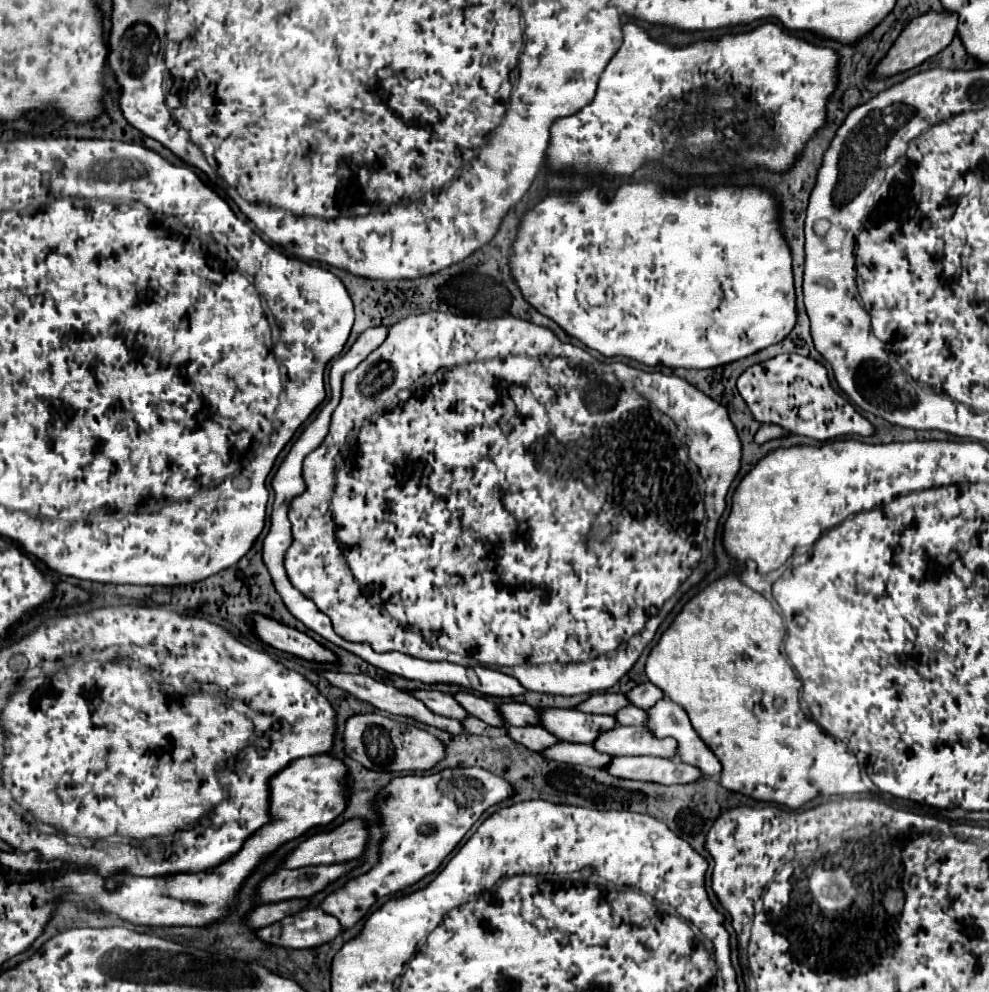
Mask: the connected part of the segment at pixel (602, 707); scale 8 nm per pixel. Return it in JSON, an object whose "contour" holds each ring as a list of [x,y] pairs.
{"contour":[[[594,693],[586,701],[576,705],[574,709],[584,711],[584,713],[612,715],[612,713],[616,713],[616,709],[622,709],[626,705],[628,705],[628,701],[626,701],[626,697],[622,693]]]}

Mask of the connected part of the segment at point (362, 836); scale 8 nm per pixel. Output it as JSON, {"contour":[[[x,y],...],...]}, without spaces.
{"contour":[[[362,819],[344,821],[332,831],[320,831],[292,849],[280,863],[282,869],[304,865],[332,865],[356,859],[366,845],[366,823]]]}

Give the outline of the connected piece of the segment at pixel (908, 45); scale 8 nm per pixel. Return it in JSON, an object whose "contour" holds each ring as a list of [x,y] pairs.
{"contour":[[[924,13],[916,19],[912,19],[908,23],[908,27],[900,33],[900,37],[896,39],[896,43],[892,45],[892,49],[888,51],[888,57],[884,57],[884,61],[880,63],[880,69],[876,69],[876,77],[890,77],[896,75],[900,71],[908,71],[916,65],[920,65],[922,61],[926,61],[928,57],[936,55],[940,49],[948,47],[952,37],[956,35],[956,15],[954,13]]]}

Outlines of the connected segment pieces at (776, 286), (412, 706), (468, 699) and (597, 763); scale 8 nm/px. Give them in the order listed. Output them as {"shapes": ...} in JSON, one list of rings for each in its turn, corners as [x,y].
{"shapes":[[[[630,183],[630,185],[622,185],[616,191],[616,195],[608,199],[598,195],[596,185],[572,197],[548,195],[522,217],[520,231],[512,247],[510,265],[512,265],[512,277],[516,277],[516,283],[520,285],[524,299],[540,313],[546,313],[546,317],[556,321],[568,335],[580,339],[586,347],[596,349],[606,357],[622,355],[650,367],[662,365],[662,367],[684,367],[684,369],[710,369],[710,367],[726,365],[782,341],[796,323],[792,257],[788,257],[788,245],[780,241],[780,233],[776,233],[776,225],[772,225],[772,197],[768,197],[768,191],[760,187],[744,187],[744,189],[694,187],[690,191],[674,195],[674,193],[666,193],[656,183]]],[[[318,669],[316,673],[318,673],[320,677],[324,677],[324,679],[328,679],[330,685],[334,685],[334,687],[350,693],[352,697],[356,697],[356,699],[360,699],[360,701],[366,701],[366,703],[370,703],[370,705],[374,705],[374,707],[390,713],[390,715],[408,717],[408,719],[414,719],[414,721],[420,721],[420,723],[426,723],[426,725],[444,729],[444,731],[448,731],[448,733],[464,733],[460,721],[448,719],[448,717],[442,717],[442,715],[436,715],[436,713],[428,711],[428,707],[426,707],[422,701],[416,701],[416,699],[414,699],[412,695],[408,695],[406,691],[400,691],[400,689],[396,689],[396,687],[392,687],[392,685],[386,685],[386,683],[382,683],[382,681],[376,681],[376,679],[368,677],[368,675],[352,675],[352,673],[328,671],[328,669]]],[[[458,691],[458,693],[454,693],[452,697],[454,697],[470,715],[482,719],[484,723],[494,725],[494,727],[500,727],[500,725],[502,725],[500,715],[496,713],[496,705],[490,703],[490,701],[486,701],[484,697],[476,697],[476,695],[468,693],[468,691]]],[[[558,743],[558,745],[546,747],[544,751],[540,751],[540,755],[544,755],[546,759],[560,761],[560,763],[588,765],[588,767],[596,767],[596,769],[606,767],[608,759],[610,759],[610,757],[604,757],[602,753],[596,753],[596,749],[592,749],[592,745],[568,745],[568,743]]]]}

